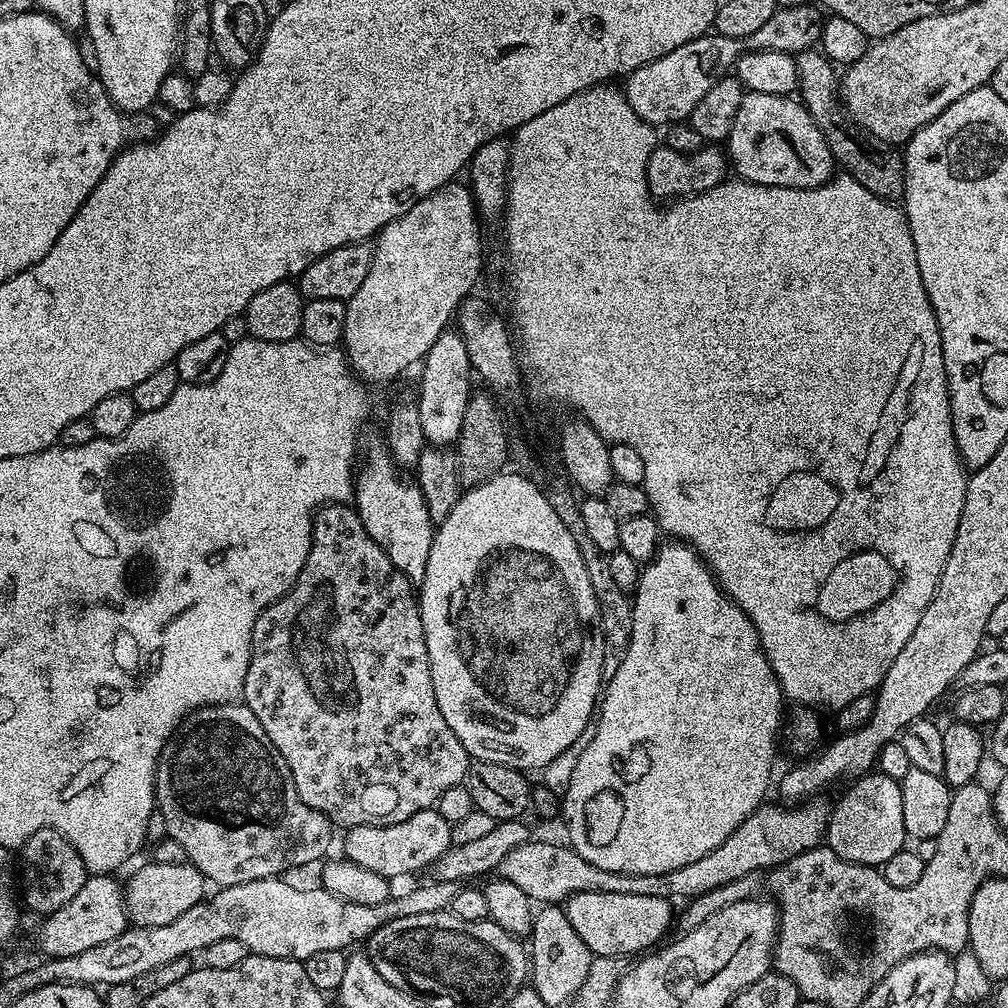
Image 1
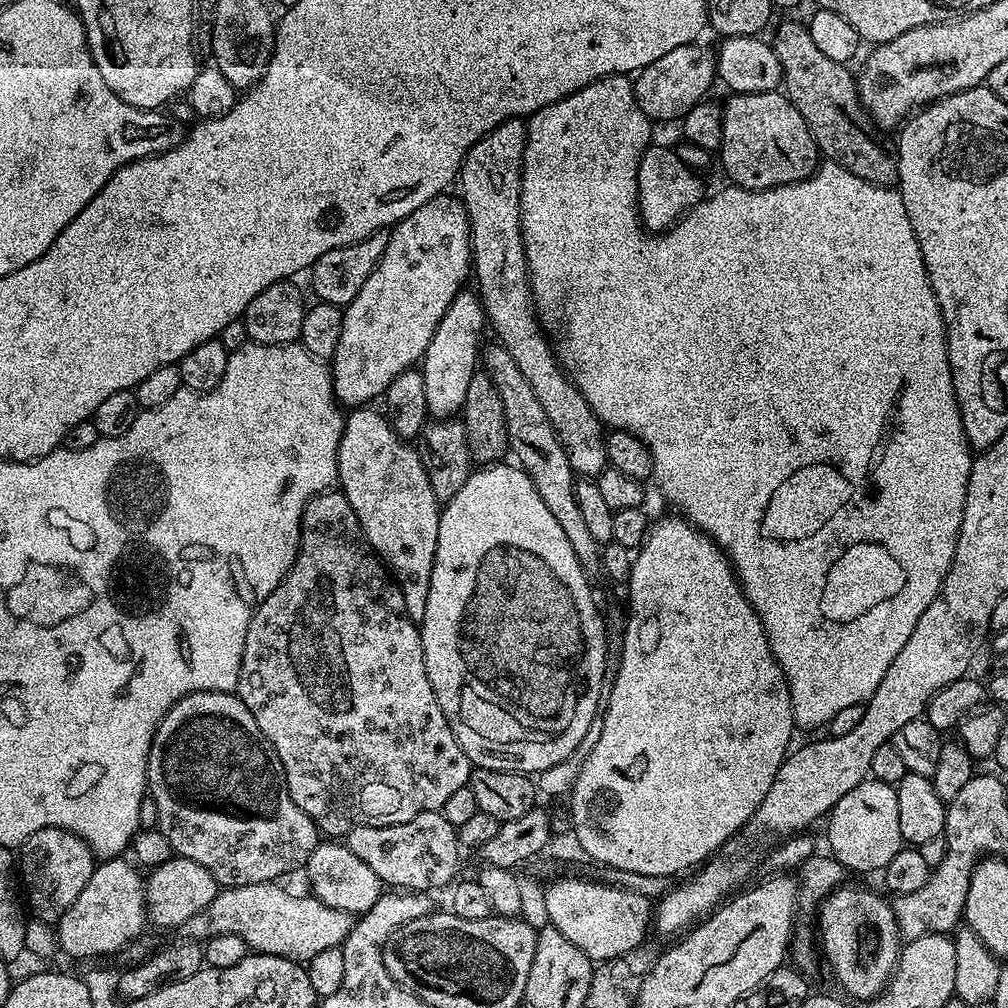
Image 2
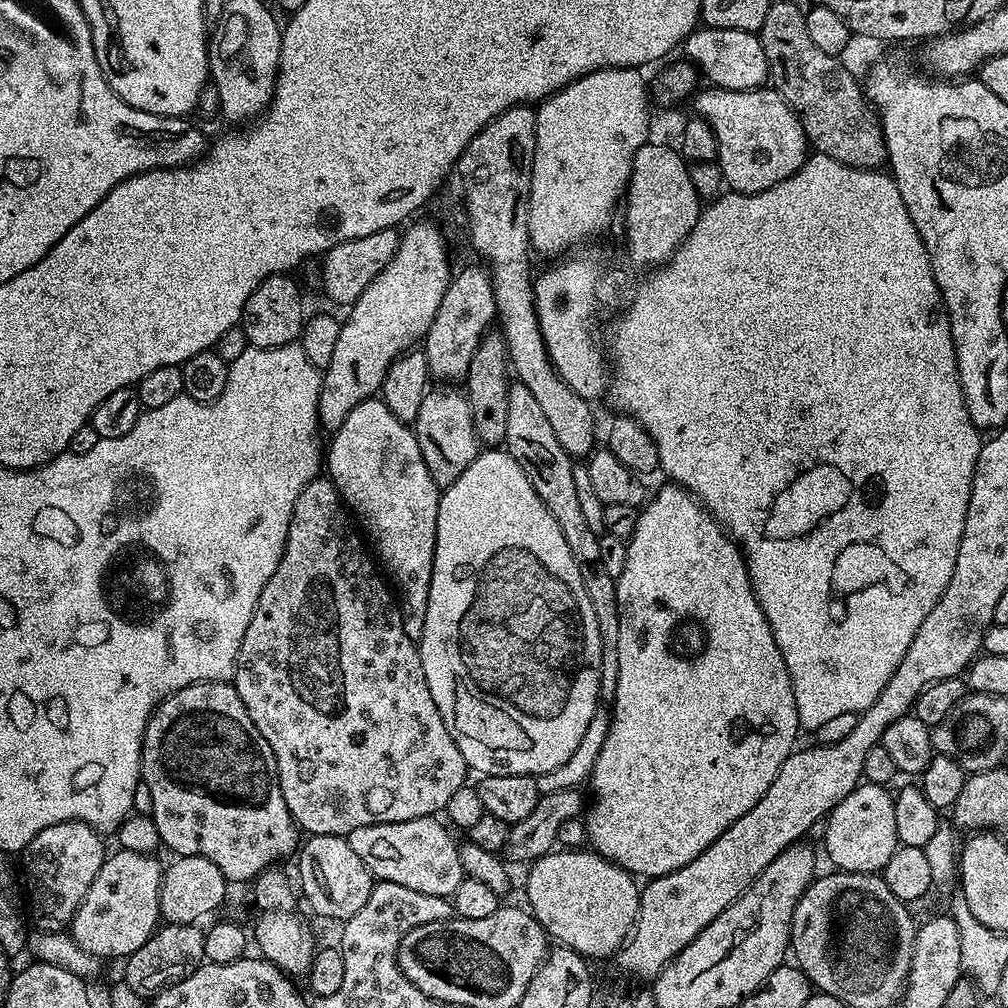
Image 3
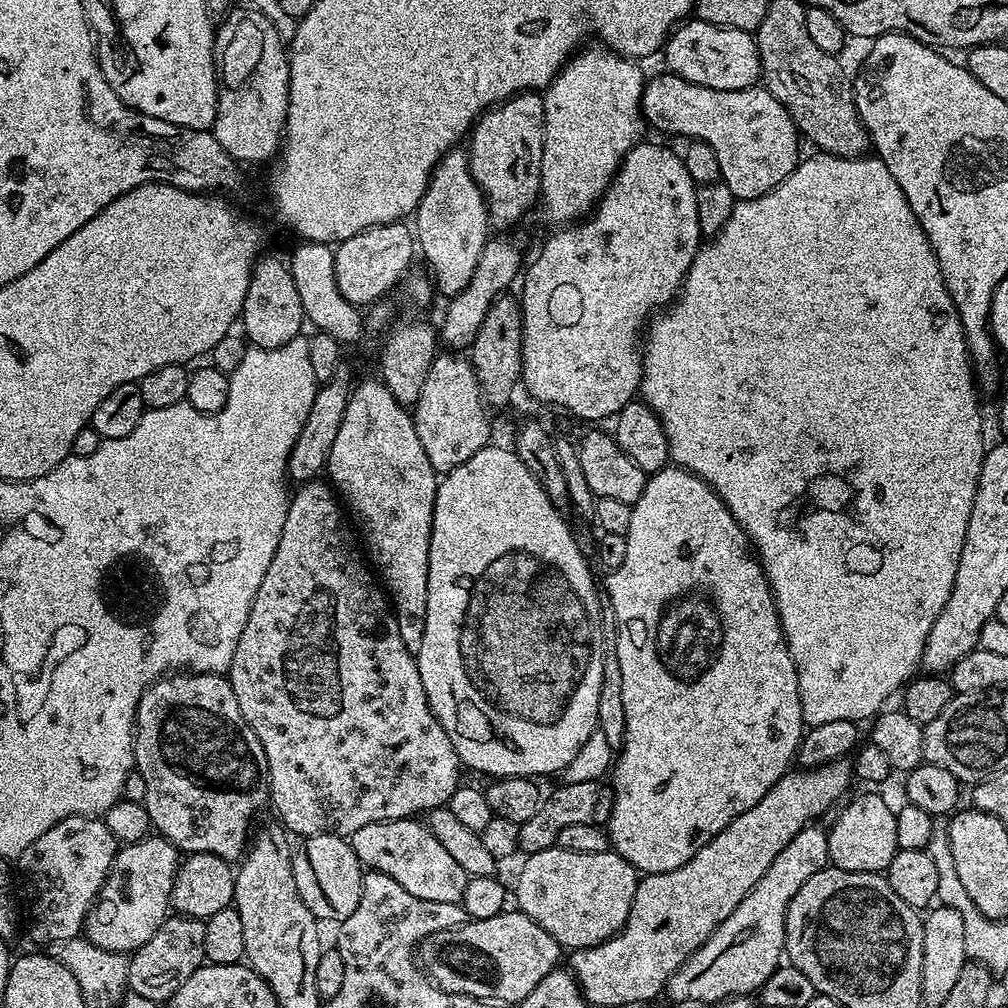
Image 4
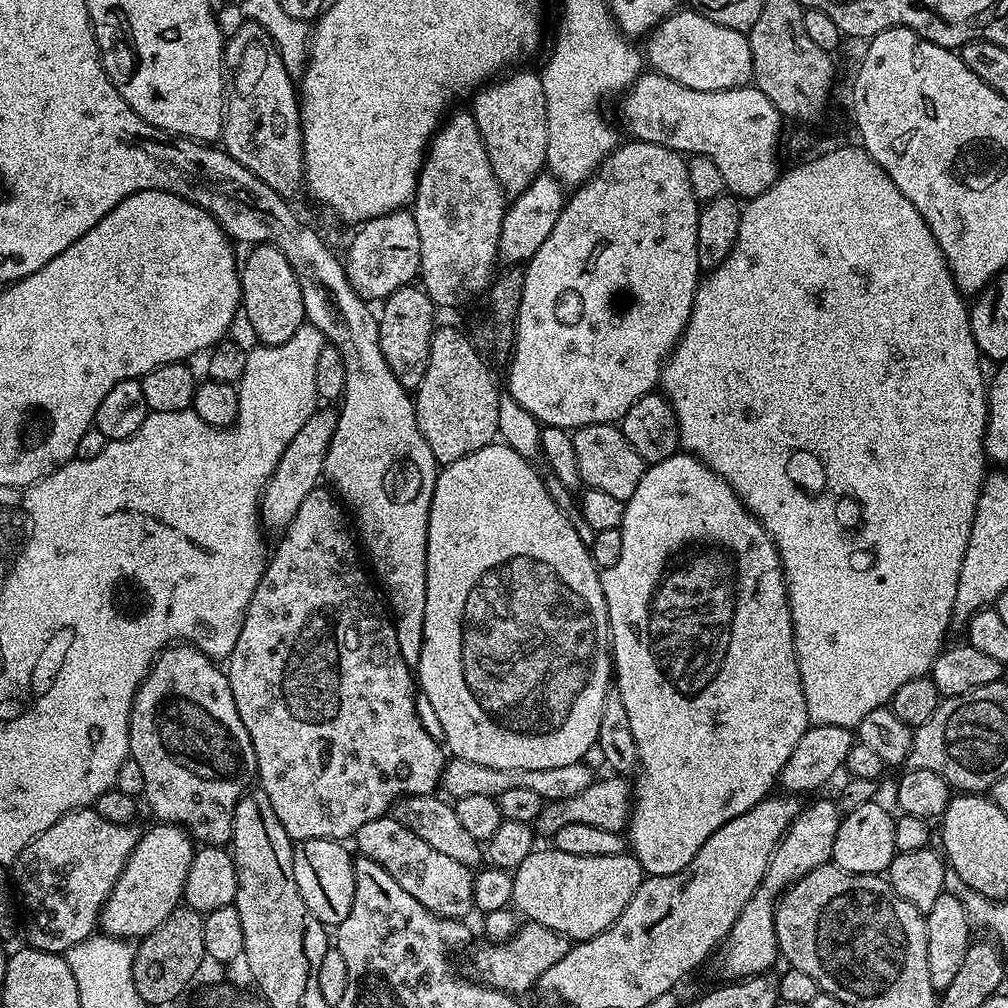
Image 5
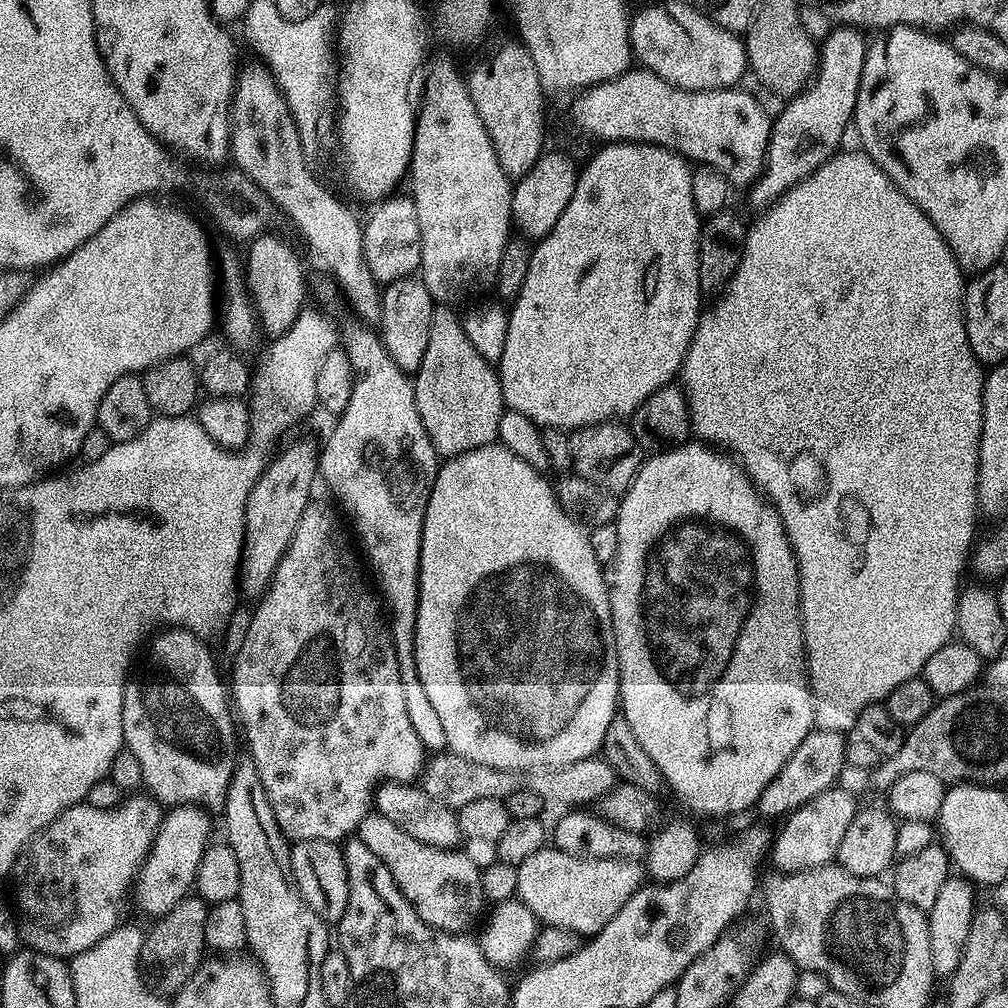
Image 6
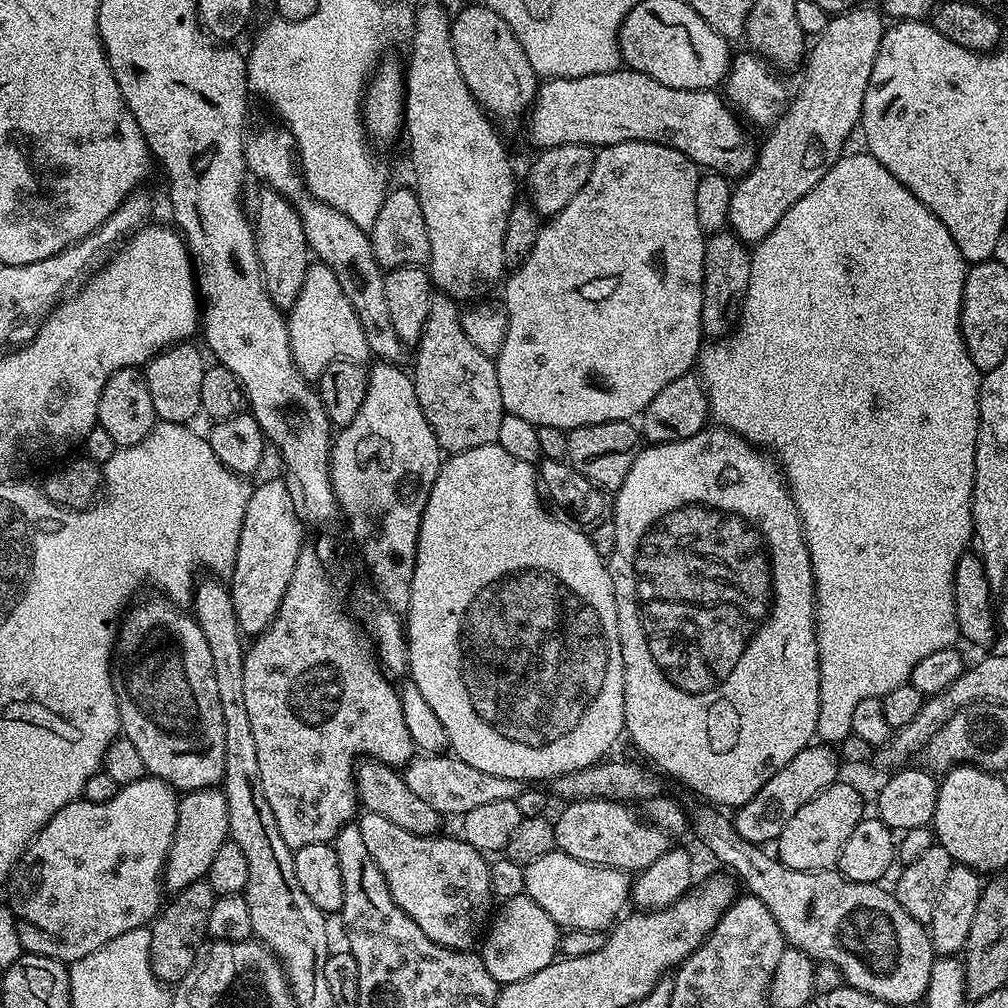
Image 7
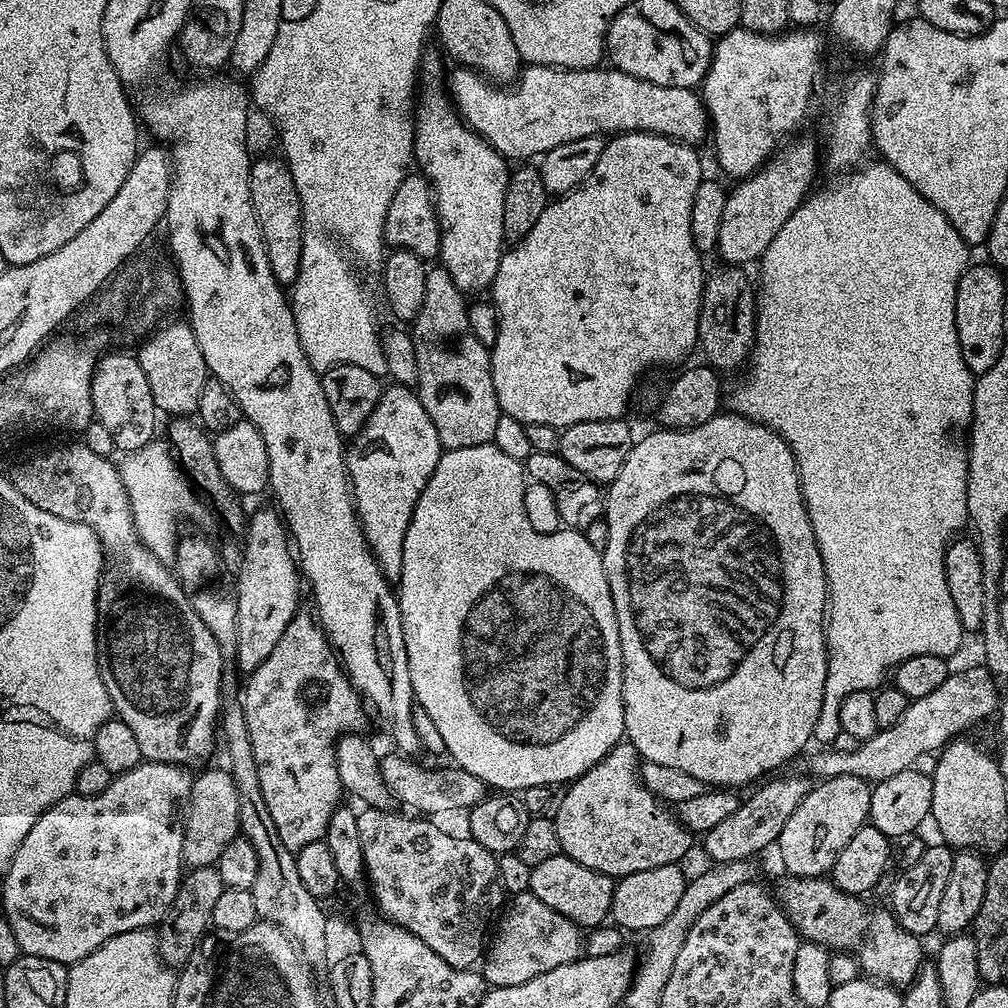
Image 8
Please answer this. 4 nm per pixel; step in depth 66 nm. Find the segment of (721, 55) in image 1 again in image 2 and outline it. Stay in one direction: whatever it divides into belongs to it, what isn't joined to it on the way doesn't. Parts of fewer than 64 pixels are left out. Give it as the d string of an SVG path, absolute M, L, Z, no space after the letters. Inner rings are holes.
M693 42L686 46L678 46L678 50L670 50L658 58L658 62L650 62L650 66L641 68L634 76L636 101L638 106L653 122L659 120L679 121L694 105L709 95L708 87L716 75L716 52L703 48L703 43Z

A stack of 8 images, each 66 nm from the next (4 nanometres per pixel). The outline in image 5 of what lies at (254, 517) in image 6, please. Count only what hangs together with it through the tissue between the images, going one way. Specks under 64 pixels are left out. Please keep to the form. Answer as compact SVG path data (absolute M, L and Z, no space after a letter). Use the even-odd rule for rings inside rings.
M332 406L317 407L310 414L306 426L290 438L290 446L282 450L282 458L278 458L278 466L274 466L274 474L264 487L264 494L260 497L260 523L265 529L277 528L283 530L288 523L298 514L298 506L302 506L306 494L310 494L321 483L324 476L324 463L330 442L334 438L336 429L337 409Z

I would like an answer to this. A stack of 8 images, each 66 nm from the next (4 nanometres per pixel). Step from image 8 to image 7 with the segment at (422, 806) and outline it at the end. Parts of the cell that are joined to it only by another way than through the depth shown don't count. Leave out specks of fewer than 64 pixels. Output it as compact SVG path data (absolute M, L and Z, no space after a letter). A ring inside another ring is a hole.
M455 754L417 755L403 765L402 775L408 789L418 794L422 802L434 806L434 810L444 818L462 817L470 810L475 810L477 806L483 806L489 802L515 800L517 796L524 793L526 787L525 781L522 780L498 778L498 774L485 774L482 770L477 770L476 767L459 760Z

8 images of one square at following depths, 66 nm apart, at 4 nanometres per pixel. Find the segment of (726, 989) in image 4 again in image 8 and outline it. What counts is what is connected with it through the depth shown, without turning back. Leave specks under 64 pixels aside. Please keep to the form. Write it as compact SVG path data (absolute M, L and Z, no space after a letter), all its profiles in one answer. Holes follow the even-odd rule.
M829 776L821 779L817 786L809 787L806 798L798 802L798 810L790 814L786 826L782 826L782 834L778 841L780 848L780 860L788 868L821 868L821 873L831 873L838 854L842 854L842 846L858 834L858 830L865 827L870 810L870 798L872 797L873 785L863 780L860 776Z

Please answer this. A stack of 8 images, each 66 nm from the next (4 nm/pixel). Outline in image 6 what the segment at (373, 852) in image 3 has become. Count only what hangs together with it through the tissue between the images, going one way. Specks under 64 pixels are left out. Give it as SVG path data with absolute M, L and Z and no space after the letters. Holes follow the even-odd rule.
M370 814L361 822L358 839L366 842L366 846L370 846L370 850L382 858L398 890L402 890L422 922L440 932L464 934L476 919L481 919L486 908L480 877L481 865L475 864L464 850L426 846L418 842L418 838L410 838L406 830L394 826L390 818L382 818L379 814Z

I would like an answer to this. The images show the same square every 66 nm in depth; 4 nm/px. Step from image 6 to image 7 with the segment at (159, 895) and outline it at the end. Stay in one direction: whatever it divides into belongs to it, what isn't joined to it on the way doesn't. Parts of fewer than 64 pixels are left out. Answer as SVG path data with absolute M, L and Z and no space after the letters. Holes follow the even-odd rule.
M219 787L200 788L197 792L185 792L179 797L180 809L178 810L178 822L176 833L172 839L172 845L168 851L168 860L164 863L164 875L162 877L162 888L165 893L175 894L186 890L194 882L205 879L210 870L210 862L222 850L224 844L229 843L228 835L228 806L223 791Z

